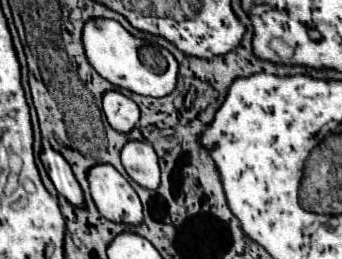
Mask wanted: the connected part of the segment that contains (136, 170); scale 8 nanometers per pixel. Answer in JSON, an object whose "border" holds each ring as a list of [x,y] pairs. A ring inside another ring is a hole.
{"border":[[[128,141],[120,153],[122,165],[130,179],[146,189],[158,187],[158,157],[148,141]]]}

